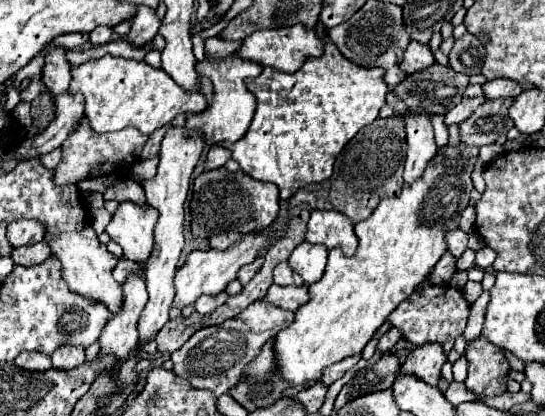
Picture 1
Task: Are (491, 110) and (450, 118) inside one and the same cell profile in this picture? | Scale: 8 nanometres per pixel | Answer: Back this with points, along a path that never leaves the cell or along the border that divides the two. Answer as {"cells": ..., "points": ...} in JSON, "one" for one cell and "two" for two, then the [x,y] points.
{"cells":"two","points":[[460,126],[461,123],[471,118],[477,107],[484,103],[484,100]]}

